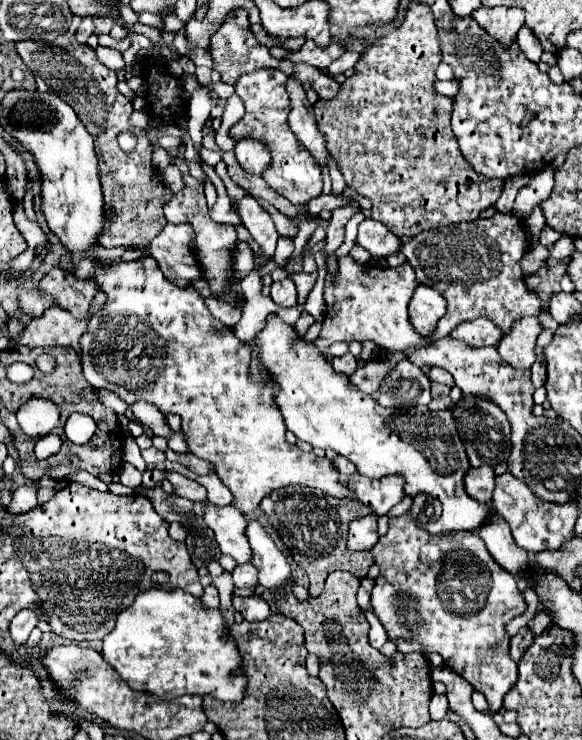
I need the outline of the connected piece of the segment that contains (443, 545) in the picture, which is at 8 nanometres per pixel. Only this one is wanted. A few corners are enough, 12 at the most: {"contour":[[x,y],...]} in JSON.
{"contour":[[412,511],[372,547],[374,613],[502,707],[526,611],[478,533]]}

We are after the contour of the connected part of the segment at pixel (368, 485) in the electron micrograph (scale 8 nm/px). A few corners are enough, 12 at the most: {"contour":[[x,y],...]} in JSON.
{"contour":[[354,473],[348,489],[386,515],[404,497],[404,479],[364,479]]}

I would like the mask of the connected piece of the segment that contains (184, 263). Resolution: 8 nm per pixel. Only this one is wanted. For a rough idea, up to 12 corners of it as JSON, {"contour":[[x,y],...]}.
{"contour":[[168,223],[142,255],[178,287],[204,279],[192,225]]}

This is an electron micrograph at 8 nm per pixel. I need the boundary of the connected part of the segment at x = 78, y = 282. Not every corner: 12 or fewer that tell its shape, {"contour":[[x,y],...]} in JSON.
{"contour":[[60,269],[40,281],[60,307],[88,317],[94,279]]}

